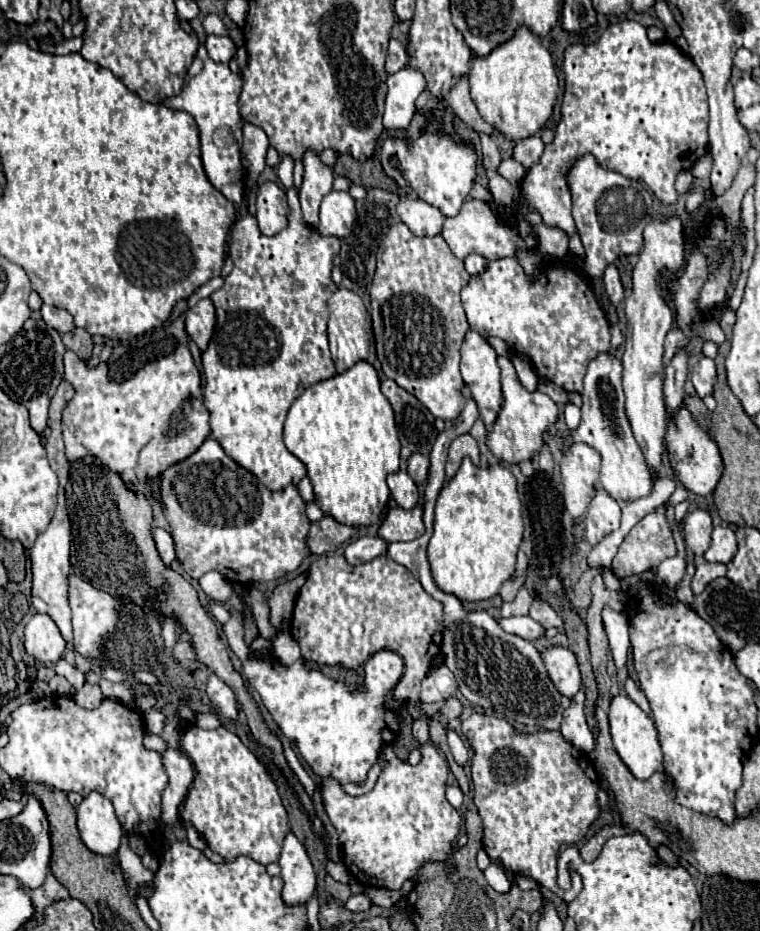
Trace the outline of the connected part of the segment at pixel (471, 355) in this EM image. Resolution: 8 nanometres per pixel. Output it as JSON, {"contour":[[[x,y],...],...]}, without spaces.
{"contour":[[[469,328],[461,346],[461,374],[465,384],[471,390],[473,400],[477,402],[481,420],[485,422],[487,428],[493,426],[499,408],[503,404],[503,396],[501,396],[501,382],[499,382],[499,366],[497,366],[497,352],[493,350],[493,346],[487,342],[485,336],[481,336],[477,330]]]}

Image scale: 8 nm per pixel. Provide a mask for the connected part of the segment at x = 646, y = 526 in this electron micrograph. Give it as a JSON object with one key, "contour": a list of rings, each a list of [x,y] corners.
{"contour":[[[651,512],[647,514],[645,518],[641,518],[631,530],[629,534],[623,538],[615,558],[613,558],[613,564],[611,564],[611,570],[621,576],[621,578],[627,578],[627,576],[633,576],[633,574],[641,574],[645,570],[651,570],[655,566],[659,566],[665,558],[669,556],[675,556],[677,554],[677,548],[675,548],[675,540],[673,540],[673,534],[671,534],[671,528],[667,524],[667,518],[665,514],[661,512]]]}

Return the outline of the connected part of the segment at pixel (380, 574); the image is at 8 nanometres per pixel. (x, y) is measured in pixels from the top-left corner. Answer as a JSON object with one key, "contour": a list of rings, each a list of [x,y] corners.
{"contour":[[[341,554],[319,556],[311,562],[311,572],[299,590],[295,600],[293,616],[291,616],[291,636],[301,648],[301,654],[307,660],[327,666],[341,666],[349,672],[355,672],[371,654],[377,650],[393,650],[405,662],[405,672],[401,680],[395,684],[391,696],[403,704],[419,704],[419,690],[423,678],[431,670],[431,662],[441,650],[441,622],[443,622],[443,604],[429,596],[421,582],[413,578],[413,574],[393,562],[387,556],[377,556],[377,560],[369,560],[361,566],[351,566]]]}

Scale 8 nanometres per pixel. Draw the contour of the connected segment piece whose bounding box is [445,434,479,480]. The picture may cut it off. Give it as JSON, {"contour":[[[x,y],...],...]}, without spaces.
{"contour":[[[463,434],[459,438],[455,438],[449,446],[449,456],[447,456],[447,466],[445,466],[445,478],[451,480],[457,472],[457,468],[461,466],[461,460],[469,456],[473,460],[473,464],[479,464],[479,448],[473,436]]]}

